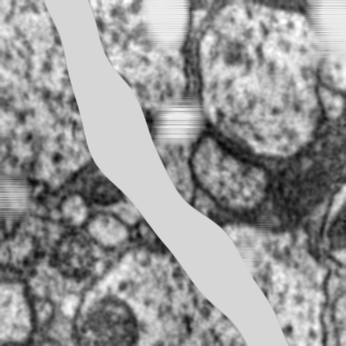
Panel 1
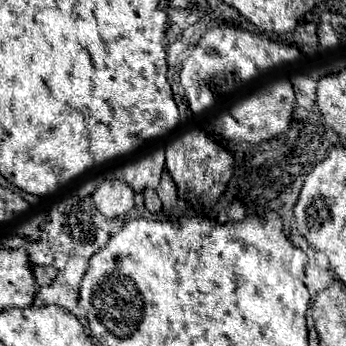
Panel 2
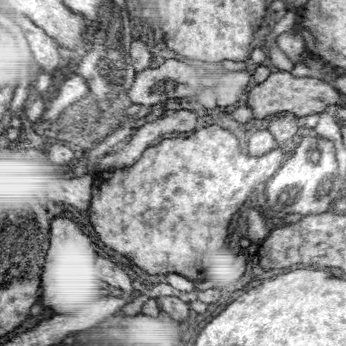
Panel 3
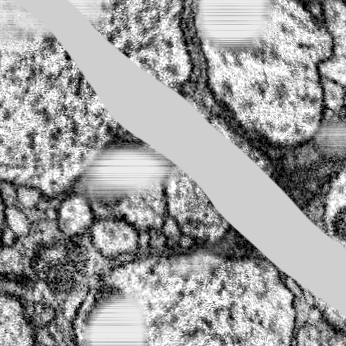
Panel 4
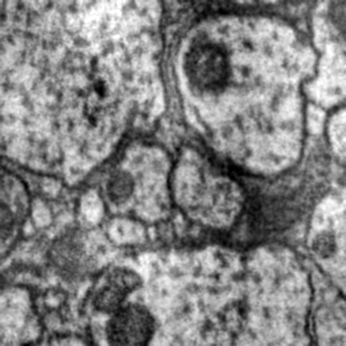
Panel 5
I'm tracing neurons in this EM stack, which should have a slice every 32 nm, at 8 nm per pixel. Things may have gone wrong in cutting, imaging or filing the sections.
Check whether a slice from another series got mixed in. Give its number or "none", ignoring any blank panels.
3

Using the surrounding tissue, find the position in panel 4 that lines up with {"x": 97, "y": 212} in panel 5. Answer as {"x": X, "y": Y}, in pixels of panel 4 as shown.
{"x": 83, "y": 219}

